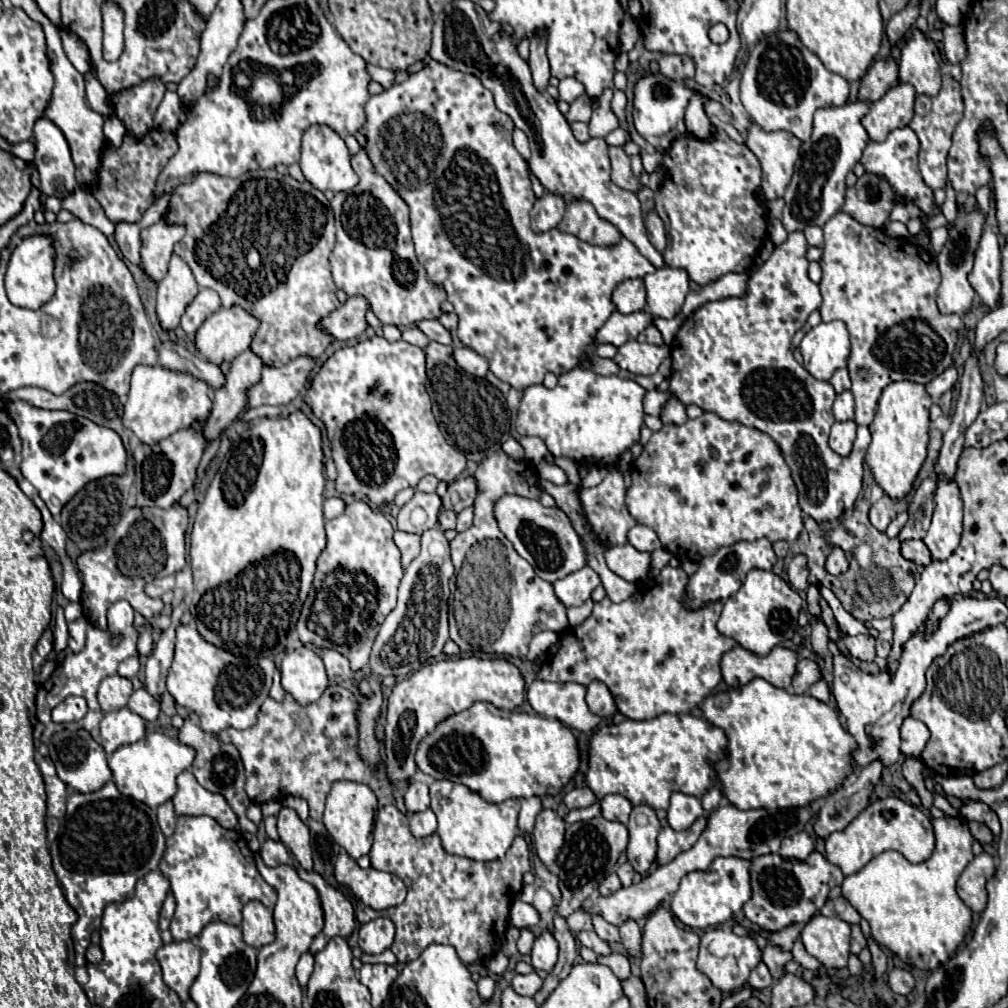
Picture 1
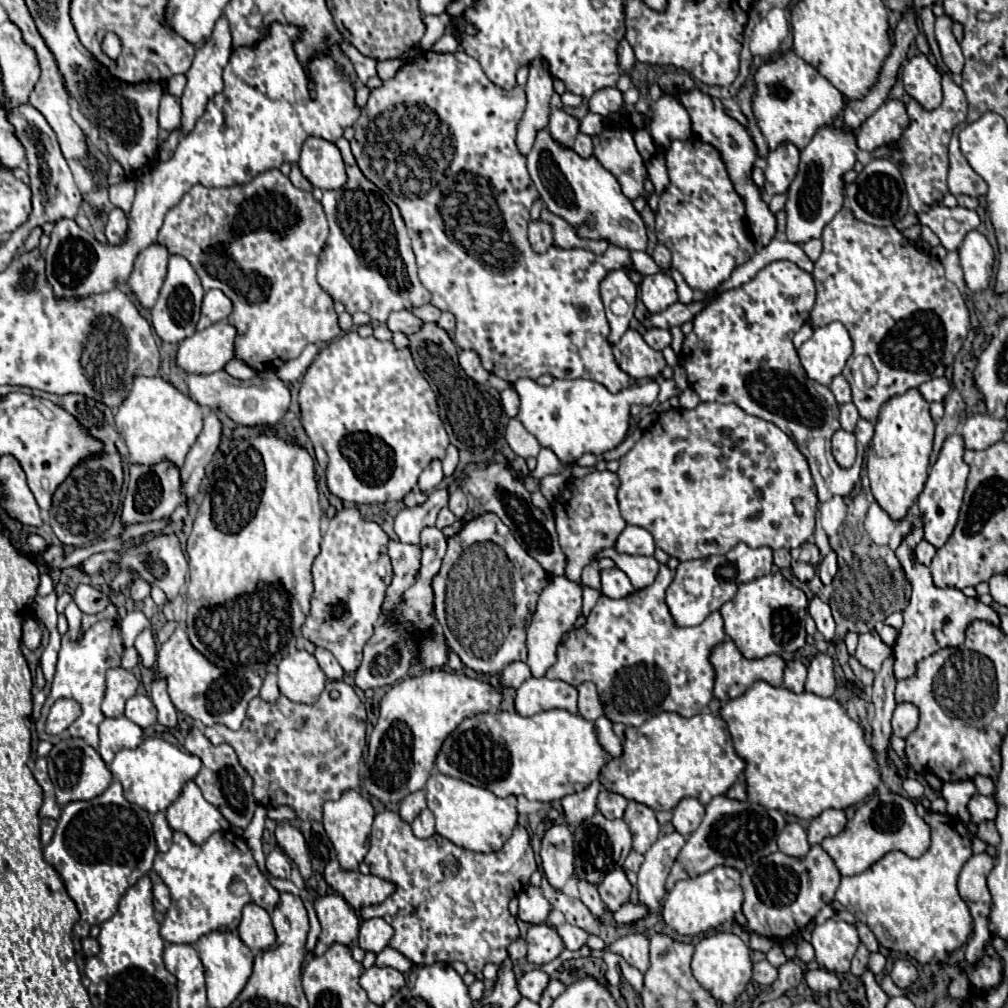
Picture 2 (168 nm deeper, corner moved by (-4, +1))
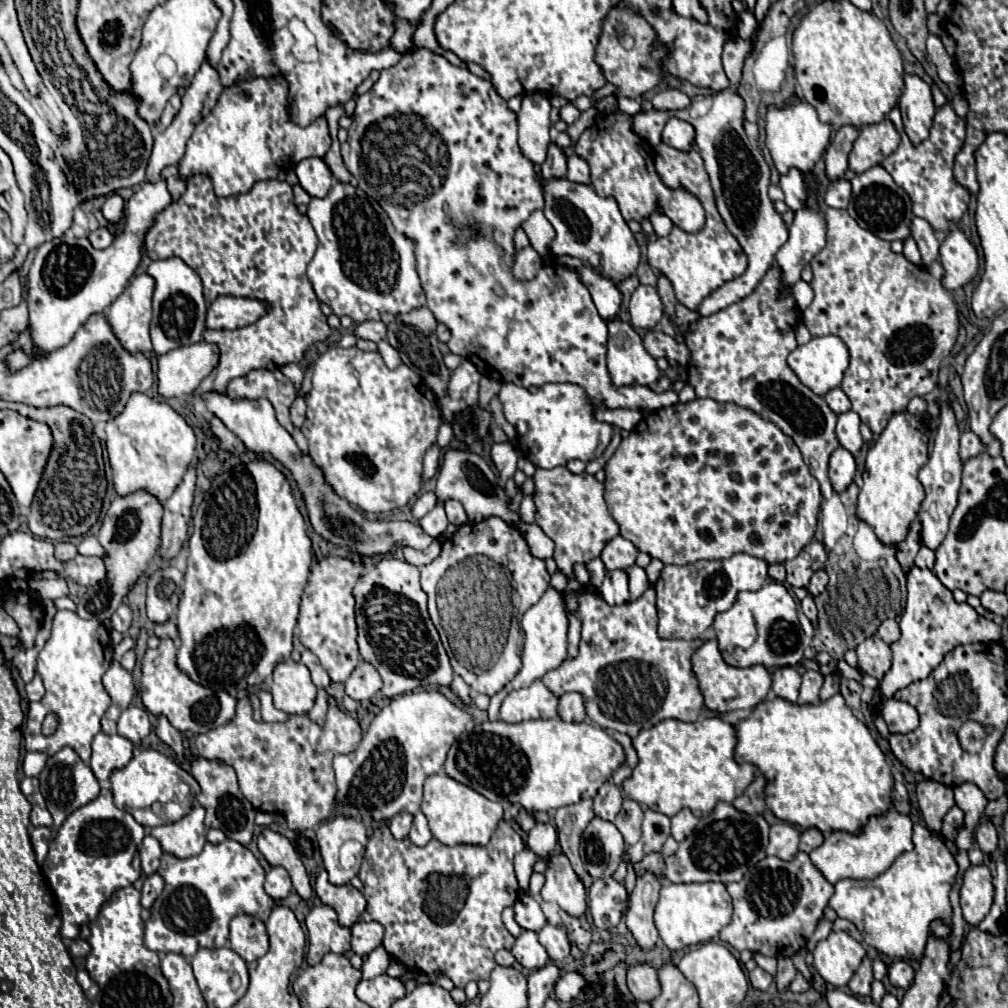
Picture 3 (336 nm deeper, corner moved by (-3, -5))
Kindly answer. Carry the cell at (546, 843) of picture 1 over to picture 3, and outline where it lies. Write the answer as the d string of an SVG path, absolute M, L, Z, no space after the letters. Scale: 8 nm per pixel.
M553 852L547 860L545 886L541 888L541 898L545 902L555 902L561 910L571 916L581 916L587 912L585 888L577 880L567 856L563 852Z

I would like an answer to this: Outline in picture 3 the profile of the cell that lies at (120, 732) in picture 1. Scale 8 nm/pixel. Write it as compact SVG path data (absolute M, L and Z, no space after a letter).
M99 732L93 740L93 754L91 754L91 770L99 782L107 782L111 772L123 768L131 760L133 744L121 734L105 734Z

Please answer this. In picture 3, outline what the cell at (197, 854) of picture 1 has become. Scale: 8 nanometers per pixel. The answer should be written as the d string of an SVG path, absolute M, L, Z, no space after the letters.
M235 840L219 844L207 842L203 852L191 858L177 858L165 852L157 874L165 880L165 888L145 922L145 946L159 954L175 952L191 958L203 946L221 948L229 938L229 922L233 916L249 914L265 922L275 906L275 900L263 890L265 870L259 860Z

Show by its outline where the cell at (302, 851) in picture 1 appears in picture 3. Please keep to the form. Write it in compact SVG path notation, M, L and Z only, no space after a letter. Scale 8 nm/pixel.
M263 828L261 836L257 840L257 846L271 866L283 866L289 872L289 876L293 880L293 888L297 890L297 894L301 898L307 900L313 890L309 884L305 866L303 866L299 854L295 852L295 848L291 846L291 842L283 834L279 834L271 828Z

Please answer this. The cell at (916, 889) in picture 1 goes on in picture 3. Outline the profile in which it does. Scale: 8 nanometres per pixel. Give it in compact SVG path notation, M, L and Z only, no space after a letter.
M915 824L913 830L913 852L901 854L875 880L839 880L829 906L839 918L853 922L863 932L865 942L881 954L919 962L925 954L927 938L931 936L931 924L941 920L951 926L953 906L949 902L949 892L955 884L959 866L941 836L923 824Z

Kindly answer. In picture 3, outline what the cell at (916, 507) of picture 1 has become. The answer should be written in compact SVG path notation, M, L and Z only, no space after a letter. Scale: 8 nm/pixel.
M913 566L907 572L907 604L901 616L901 638L891 644L893 666L881 680L881 694L891 698L897 690L909 686L911 682L923 680L931 670L961 644L971 642L997 642L1001 640L1001 626L993 620L979 616L967 602L957 604L953 594L937 580L931 570L921 570Z

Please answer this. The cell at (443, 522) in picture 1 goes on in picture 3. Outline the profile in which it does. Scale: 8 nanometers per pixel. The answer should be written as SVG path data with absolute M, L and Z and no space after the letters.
M437 504L427 516L423 516L421 520L421 528L431 536L431 538L441 538L445 528L447 528L447 516L445 516L445 510L441 504Z

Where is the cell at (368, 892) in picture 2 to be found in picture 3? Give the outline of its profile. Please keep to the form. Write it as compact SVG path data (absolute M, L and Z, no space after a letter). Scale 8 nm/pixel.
M327 870L319 872L315 882L315 892L323 904L335 908L339 916L339 924L343 926L353 926L359 920L359 916L365 912L367 906L365 896L351 884L343 884L343 886L331 884L327 878Z

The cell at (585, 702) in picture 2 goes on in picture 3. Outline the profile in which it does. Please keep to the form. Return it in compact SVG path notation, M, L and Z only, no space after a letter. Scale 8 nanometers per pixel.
M569 692L559 698L559 718L565 722L585 722L585 700L579 692Z

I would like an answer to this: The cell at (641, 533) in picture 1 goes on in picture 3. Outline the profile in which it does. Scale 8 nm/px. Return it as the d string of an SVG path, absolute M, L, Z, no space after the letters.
M615 536L611 542L607 542L605 550L601 552L601 560L607 570L617 570L617 568L625 570L635 564L637 554L639 554L639 550L631 540L627 540L623 536Z

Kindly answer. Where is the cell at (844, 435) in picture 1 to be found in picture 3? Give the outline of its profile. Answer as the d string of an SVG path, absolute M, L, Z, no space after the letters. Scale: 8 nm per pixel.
M839 446L829 460L829 478L833 482L835 492L843 492L853 482L853 476L855 476L855 458L847 448Z

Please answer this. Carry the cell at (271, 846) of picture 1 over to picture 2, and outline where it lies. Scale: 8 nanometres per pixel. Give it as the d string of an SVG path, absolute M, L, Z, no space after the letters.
M272 850L268 854L268 858L266 858L266 870L274 878L284 878L284 880L290 878L290 862L288 862L288 858L280 850Z

